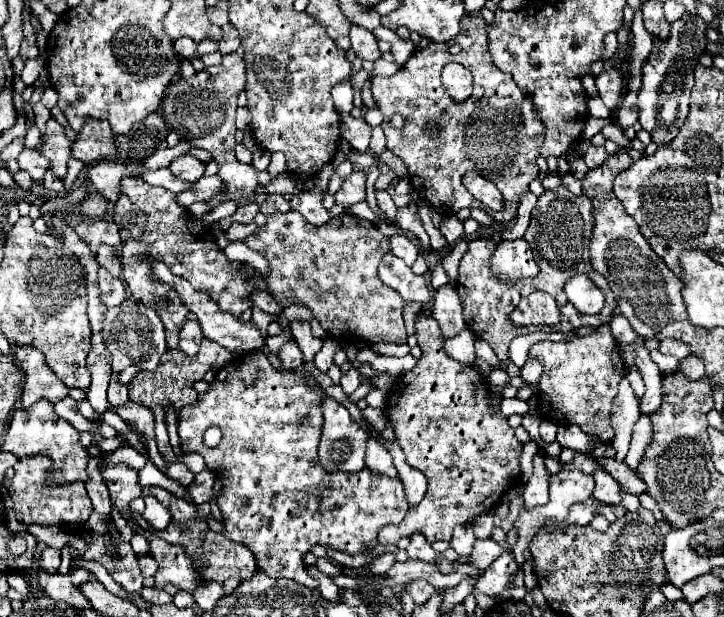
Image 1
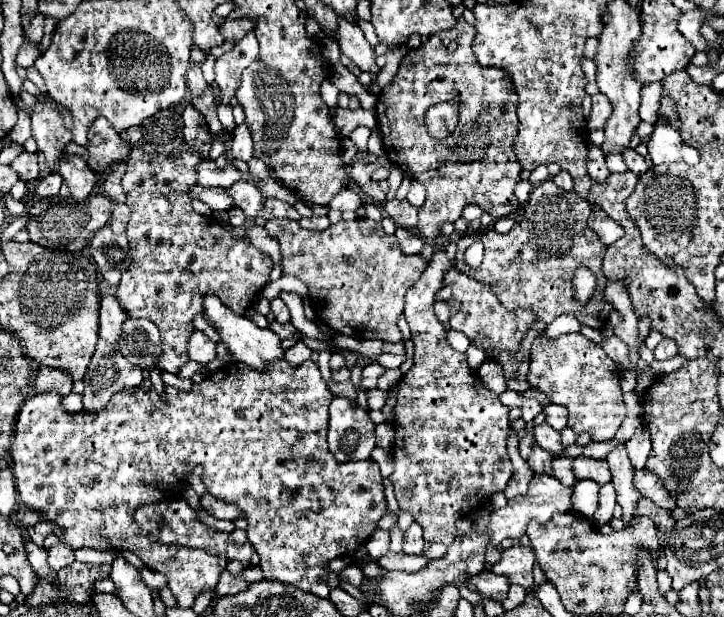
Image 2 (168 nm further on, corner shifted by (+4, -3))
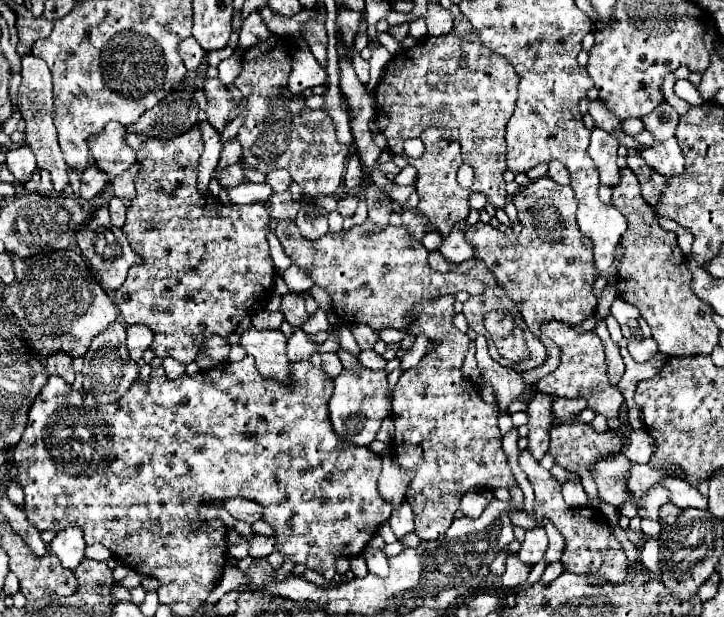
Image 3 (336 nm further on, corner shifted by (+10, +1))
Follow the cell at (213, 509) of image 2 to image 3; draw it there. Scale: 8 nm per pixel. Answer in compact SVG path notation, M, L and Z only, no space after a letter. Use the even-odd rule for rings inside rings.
M234 497L234 499L226 499L224 501L224 507L226 507L226 511L234 517L234 519L238 519L238 521L246 521L246 523L254 523L254 521L258 521L262 515L262 511L260 511L260 507L256 505L256 503L252 503L252 501L248 501L248 499L242 499L242 497Z

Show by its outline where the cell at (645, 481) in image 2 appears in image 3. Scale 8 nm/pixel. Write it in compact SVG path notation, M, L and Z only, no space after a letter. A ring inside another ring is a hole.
M664 477L658 485L666 487L670 491L670 501L676 505L676 507L696 507L696 509L706 509L706 503L708 499L696 489L696 487L690 487L684 479L678 479L678 477Z

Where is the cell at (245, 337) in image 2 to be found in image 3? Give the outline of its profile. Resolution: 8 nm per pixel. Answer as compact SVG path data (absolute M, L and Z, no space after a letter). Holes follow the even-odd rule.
M254 327L240 333L240 345L254 357L256 369L268 379L288 383L290 361L286 359L286 337L282 331L258 331Z

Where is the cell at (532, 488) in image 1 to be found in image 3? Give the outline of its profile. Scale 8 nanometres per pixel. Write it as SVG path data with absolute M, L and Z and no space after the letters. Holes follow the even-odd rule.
M536 391L534 397L528 401L528 451L534 459L542 459L548 453L548 429L552 427L552 395Z

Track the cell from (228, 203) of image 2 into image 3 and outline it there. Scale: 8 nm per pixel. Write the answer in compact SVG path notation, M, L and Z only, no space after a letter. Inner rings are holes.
M242 183L240 187L226 187L228 201L232 201L232 203L262 203L272 193L274 191L266 183L262 183L262 185L258 185L258 183Z

